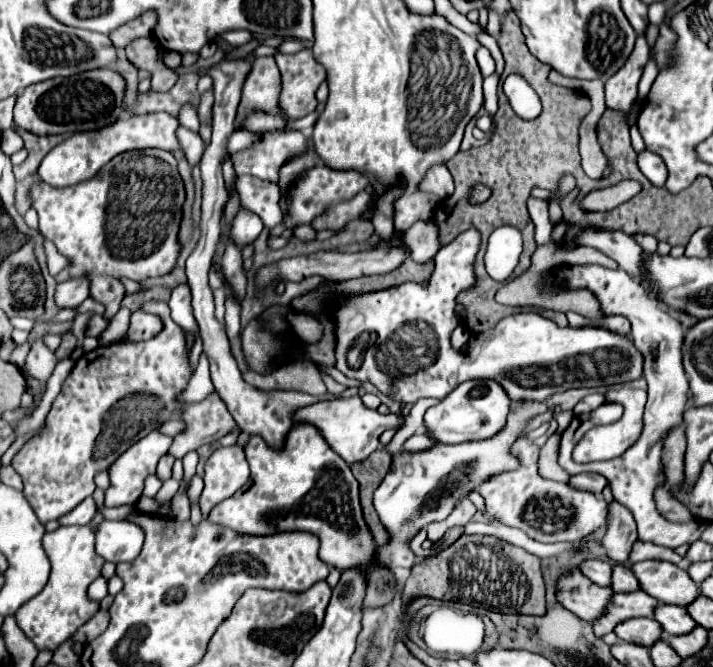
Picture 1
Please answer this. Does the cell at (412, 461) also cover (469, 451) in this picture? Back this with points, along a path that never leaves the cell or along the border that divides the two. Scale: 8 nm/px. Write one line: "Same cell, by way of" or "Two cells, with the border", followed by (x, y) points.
Same cell, by way of (437, 459)

